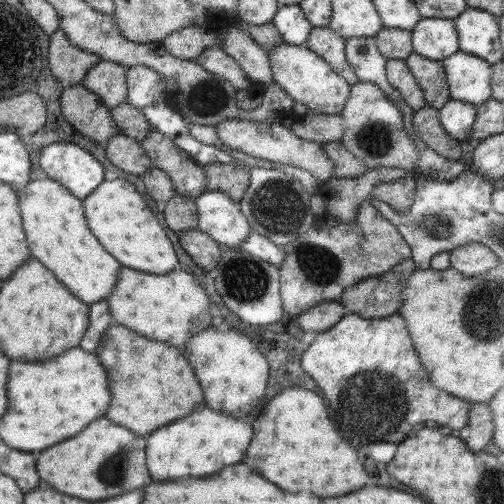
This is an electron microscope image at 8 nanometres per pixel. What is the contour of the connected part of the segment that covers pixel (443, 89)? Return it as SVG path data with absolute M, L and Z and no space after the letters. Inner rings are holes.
M413 52L405 58L408 71L423 92L427 106L440 109L450 100L445 72L440 61L431 61Z

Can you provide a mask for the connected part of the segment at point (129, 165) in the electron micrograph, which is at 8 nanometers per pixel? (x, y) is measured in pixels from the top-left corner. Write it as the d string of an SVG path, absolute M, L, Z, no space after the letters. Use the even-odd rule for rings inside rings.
M123 134L113 135L106 142L105 155L111 164L129 174L141 176L149 169L149 158L140 146L140 142Z

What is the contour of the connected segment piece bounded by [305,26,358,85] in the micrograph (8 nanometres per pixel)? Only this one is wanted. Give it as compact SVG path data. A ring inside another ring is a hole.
M312 27L305 46L320 56L333 72L337 73L347 84L357 82L357 77L347 62L344 53L345 39L327 27Z

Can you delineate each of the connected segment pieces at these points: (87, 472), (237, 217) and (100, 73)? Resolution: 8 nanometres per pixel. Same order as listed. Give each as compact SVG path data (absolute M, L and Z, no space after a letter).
M99 418L81 430L81 434L51 446L51 452L45 448L37 458L37 474L41 474L41 480L47 482L47 486L67 496L88 502L107 500L141 488L149 478L145 470L145 447L143 438Z
M205 191L194 200L197 208L196 230L208 234L216 243L240 246L251 228L240 211L240 202L217 191Z
M101 60L85 73L81 85L112 107L117 101L125 99L125 72L126 68Z

